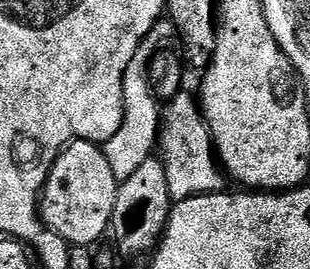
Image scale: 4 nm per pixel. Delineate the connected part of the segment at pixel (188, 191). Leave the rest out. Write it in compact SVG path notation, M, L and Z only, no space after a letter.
M138 56L130 64L124 77L124 123L109 142L103 143L102 149L114 168L117 180L134 176L148 158L153 157L156 137L160 134L160 150L166 168L166 180L170 180L170 192L173 199L183 200L197 198L203 194L218 194L225 189L225 171L222 169L212 131L204 118L202 107L195 97L181 92L167 103L168 111L164 114L164 127L160 130L160 106L151 89L149 75L146 73L146 62Z

